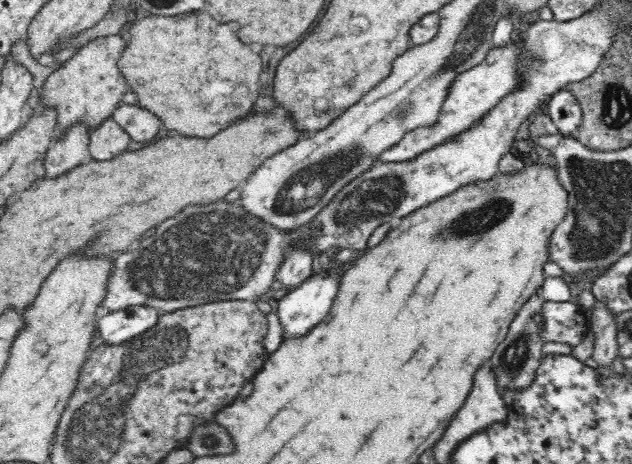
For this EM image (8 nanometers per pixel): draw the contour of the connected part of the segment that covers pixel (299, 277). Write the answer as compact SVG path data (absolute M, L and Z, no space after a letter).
M306 247L292 251L276 273L275 287L282 287L282 289L288 289L288 291L299 287L313 273L314 256L308 252Z

